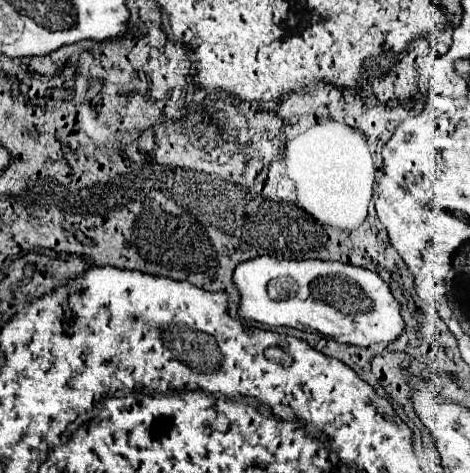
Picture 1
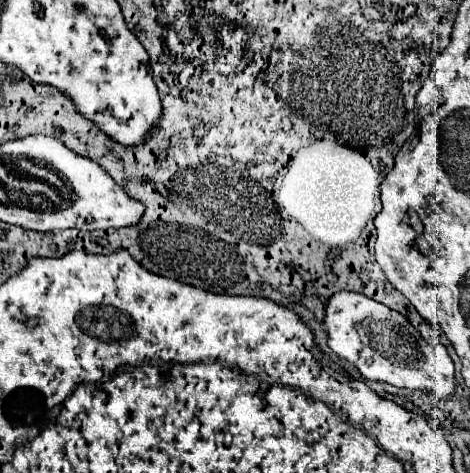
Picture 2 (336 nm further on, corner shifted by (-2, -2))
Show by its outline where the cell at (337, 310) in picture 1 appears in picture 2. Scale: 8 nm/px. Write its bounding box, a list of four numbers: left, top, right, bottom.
[322,291,454,399]

